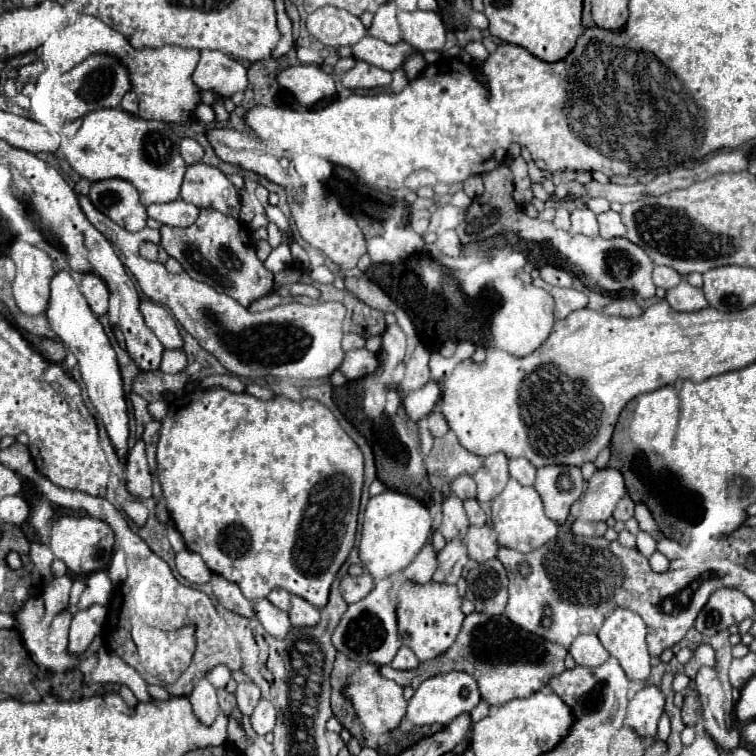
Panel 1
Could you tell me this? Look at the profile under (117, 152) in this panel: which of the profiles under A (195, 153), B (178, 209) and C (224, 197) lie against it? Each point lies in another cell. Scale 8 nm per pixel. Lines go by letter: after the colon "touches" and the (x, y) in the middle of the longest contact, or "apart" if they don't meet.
A: touches (180, 152)
B: touches (163, 202)
C: touches (183, 181)

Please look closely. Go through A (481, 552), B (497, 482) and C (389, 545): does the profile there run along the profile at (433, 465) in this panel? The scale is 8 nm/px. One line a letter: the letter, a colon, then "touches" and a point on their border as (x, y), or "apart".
A: apart
B: touches (480, 466)
C: apart

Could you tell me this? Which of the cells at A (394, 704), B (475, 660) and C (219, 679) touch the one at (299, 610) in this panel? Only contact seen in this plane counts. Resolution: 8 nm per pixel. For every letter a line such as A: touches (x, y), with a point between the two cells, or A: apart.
A: apart
B: apart
C: apart

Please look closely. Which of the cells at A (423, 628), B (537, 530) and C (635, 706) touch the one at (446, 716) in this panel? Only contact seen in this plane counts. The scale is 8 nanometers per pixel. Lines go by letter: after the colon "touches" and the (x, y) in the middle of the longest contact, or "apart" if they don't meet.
A: apart
B: apart
C: apart

